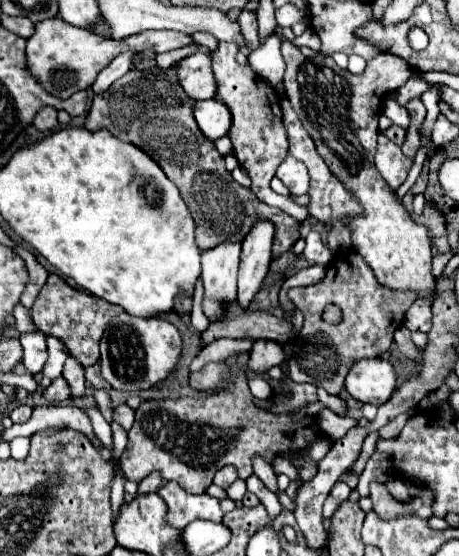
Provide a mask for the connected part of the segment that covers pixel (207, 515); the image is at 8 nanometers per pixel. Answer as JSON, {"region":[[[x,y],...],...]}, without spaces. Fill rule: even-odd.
{"region":[[[164,483],[158,495],[168,505],[168,521],[178,529],[184,529],[194,519],[208,519],[214,523],[222,521],[220,501],[202,493],[202,495],[188,495],[174,483]]]}

